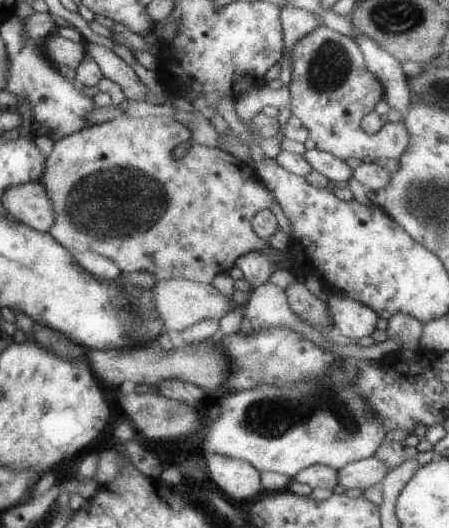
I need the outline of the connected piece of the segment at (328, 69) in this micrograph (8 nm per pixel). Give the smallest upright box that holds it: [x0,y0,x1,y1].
[287,24,409,161]

